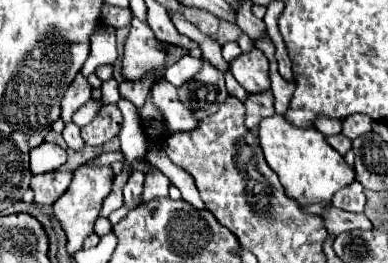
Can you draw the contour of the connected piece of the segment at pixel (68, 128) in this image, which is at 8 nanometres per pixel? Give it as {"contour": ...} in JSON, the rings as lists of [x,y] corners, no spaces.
{"contour":[[[71,121],[71,123],[65,123],[65,129],[63,129],[63,139],[67,141],[67,145],[75,151],[81,151],[83,149],[83,139],[81,139],[81,131],[79,127]]]}

